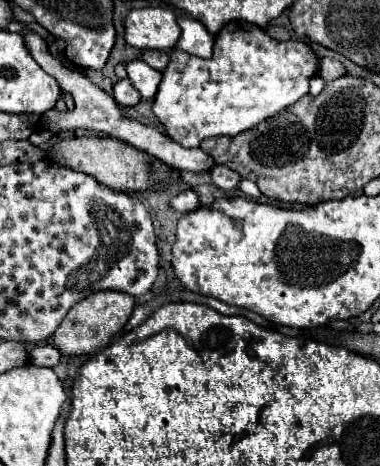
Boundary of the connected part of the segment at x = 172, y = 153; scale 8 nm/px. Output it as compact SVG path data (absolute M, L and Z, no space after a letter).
M23 29L23 31L21 31L21 37L23 37L25 47L29 49L31 57L33 57L47 73L51 73L53 77L57 77L57 83L61 85L61 89L63 89L65 93L71 93L73 99L75 99L75 109L69 111L69 113L61 113L61 111L55 108L47 111L43 116L43 121L39 123L41 129L47 129L47 131L51 131L51 133L55 133L55 135L57 135L57 133L63 133L63 131L77 129L77 127L81 127L81 129L93 129L93 131L99 131L99 133L103 133L103 135L107 135L107 137L115 137L115 139L125 141L125 143L129 143L129 145L133 145L133 147L137 147L137 149L143 149L143 151L151 153L153 157L161 159L163 163L167 163L167 165L171 165L171 167L175 167L175 169L179 169L179 171L209 171L209 169L211 169L213 159L211 159L207 153L203 153L201 149L185 149L185 147L177 145L175 141L169 141L169 137L165 137L165 135L159 133L157 129L147 127L147 125L143 125L143 123L139 123L139 121L135 121L135 119L123 117L121 111L119 111L119 105L115 103L115 99L113 99L111 95L107 95L105 91L101 91L97 85L93 85L93 83L91 83L87 77L83 77L79 71L71 71L71 69L63 67L61 59L59 59L59 57L53 57L53 55L49 53L47 43L45 43L45 39L43 39L39 33L35 33L35 31L31 31L31 29Z

